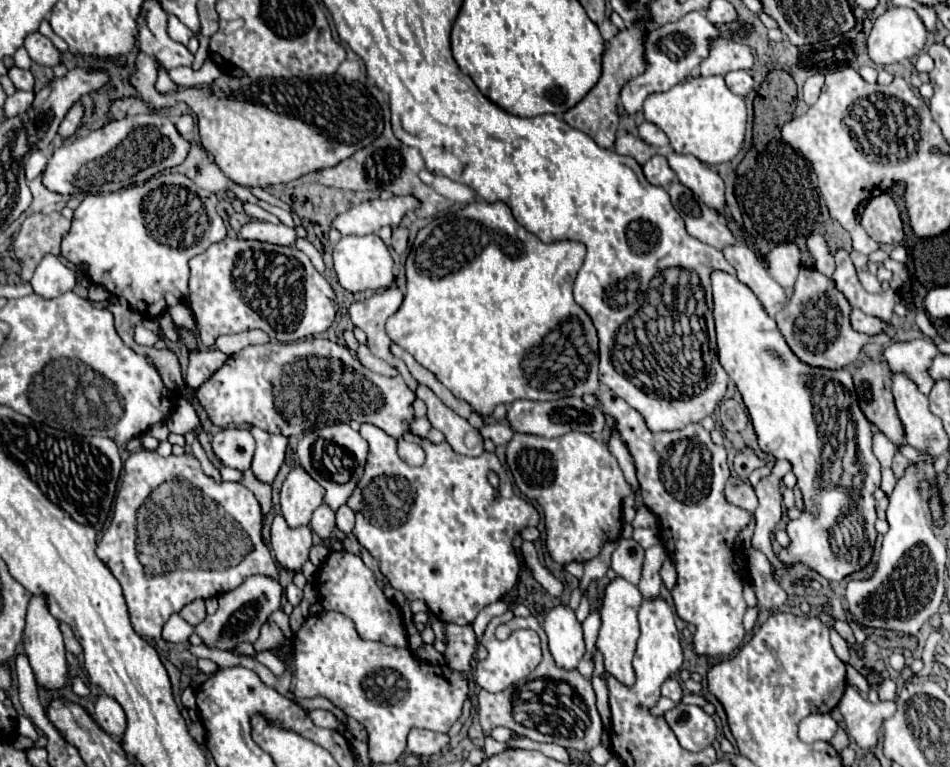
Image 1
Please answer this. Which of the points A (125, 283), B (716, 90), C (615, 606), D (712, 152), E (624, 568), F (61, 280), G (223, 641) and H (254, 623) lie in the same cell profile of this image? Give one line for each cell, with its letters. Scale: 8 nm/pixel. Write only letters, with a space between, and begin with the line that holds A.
A
B D
C
E
F
G H

